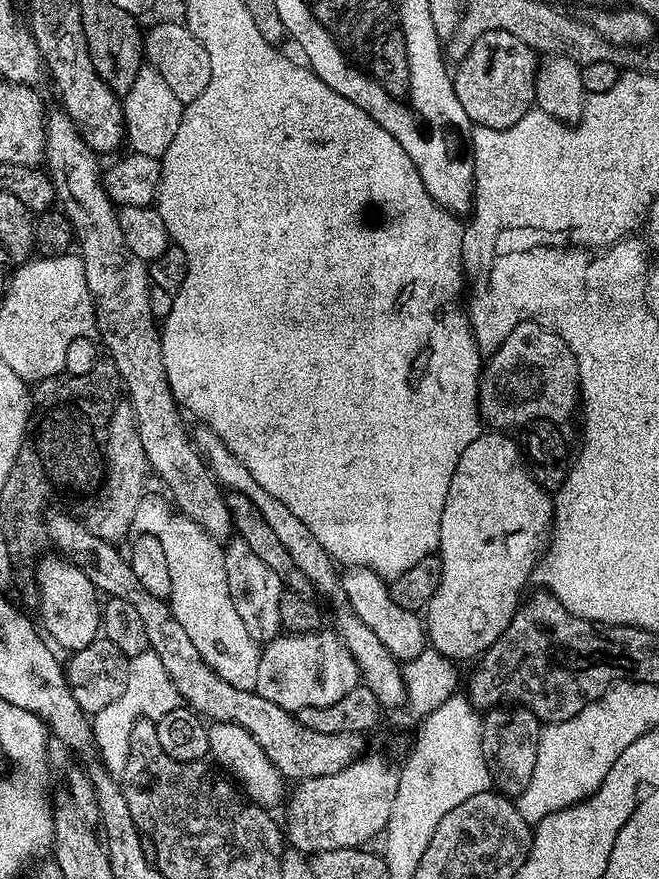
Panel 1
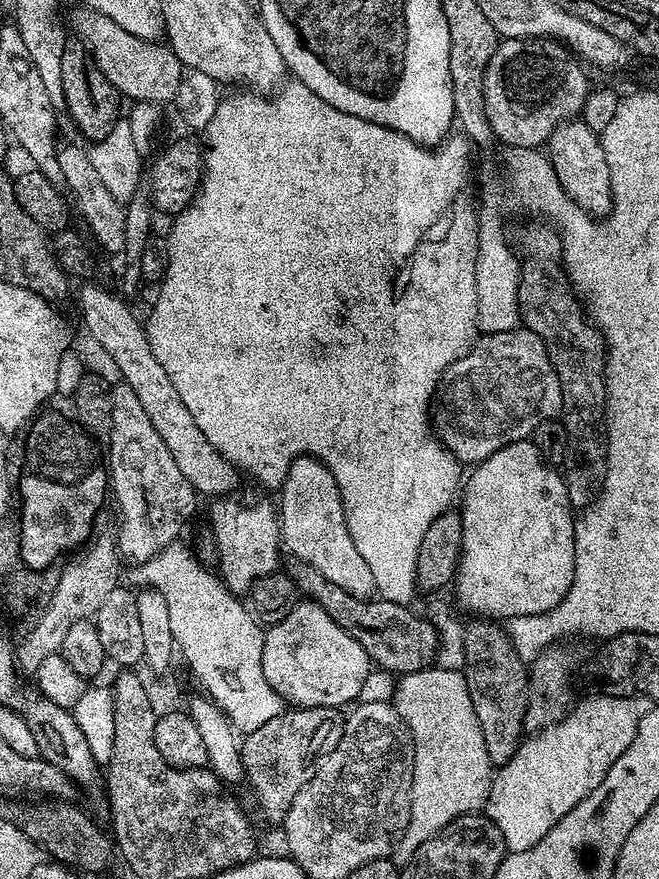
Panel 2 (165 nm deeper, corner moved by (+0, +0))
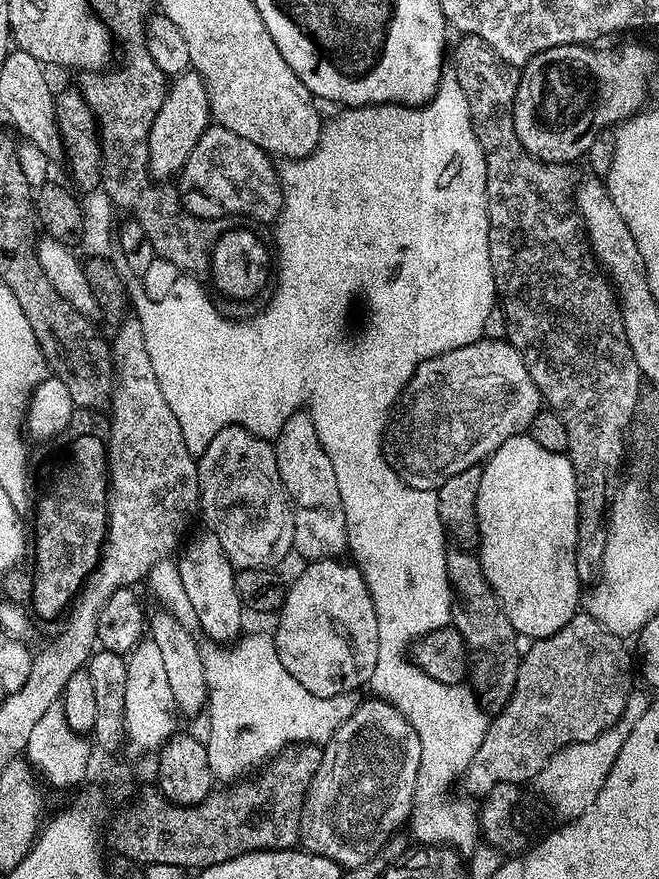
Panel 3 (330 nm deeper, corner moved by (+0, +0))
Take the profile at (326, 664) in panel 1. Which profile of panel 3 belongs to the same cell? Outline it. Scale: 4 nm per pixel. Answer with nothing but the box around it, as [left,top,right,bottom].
[274,560,378,698]

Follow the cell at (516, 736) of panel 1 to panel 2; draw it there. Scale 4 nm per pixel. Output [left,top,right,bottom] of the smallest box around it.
[462,618,530,766]

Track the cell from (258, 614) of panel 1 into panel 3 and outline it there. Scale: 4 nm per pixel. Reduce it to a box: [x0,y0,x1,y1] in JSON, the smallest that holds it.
[196,424,293,569]

